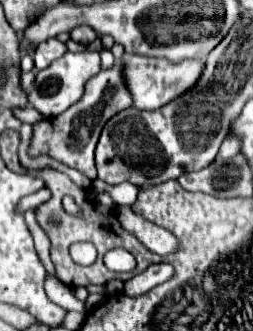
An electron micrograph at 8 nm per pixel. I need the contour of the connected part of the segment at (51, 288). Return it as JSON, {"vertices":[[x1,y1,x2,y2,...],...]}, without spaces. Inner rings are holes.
{"vertices":[[52,276,46,278,46,294,50,296,52,302,60,304,64,310,74,310,74,312,86,314,86,304,80,302,78,298,74,298,72,292,70,292,70,288,64,286,62,282,58,282,58,280,52,278]]}

